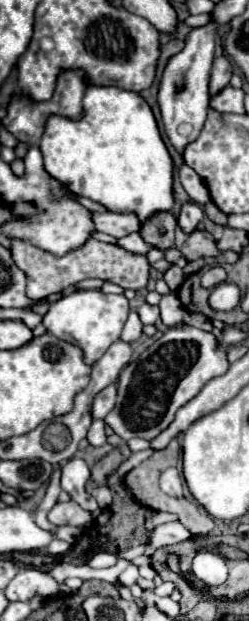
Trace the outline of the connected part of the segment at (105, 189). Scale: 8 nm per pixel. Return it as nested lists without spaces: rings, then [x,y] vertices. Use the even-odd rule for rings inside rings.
[[[87,86],[81,118],[71,120],[67,116],[49,116],[39,150],[45,160],[45,170],[51,176],[69,184],[75,194],[107,206],[111,212],[133,212],[145,222],[155,212],[173,206],[173,160],[161,140],[149,104],[137,92],[121,90],[117,86]]]

